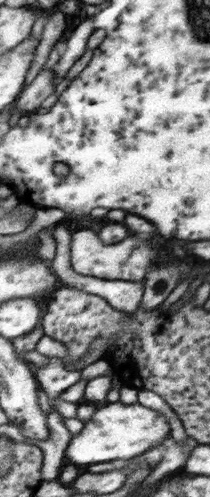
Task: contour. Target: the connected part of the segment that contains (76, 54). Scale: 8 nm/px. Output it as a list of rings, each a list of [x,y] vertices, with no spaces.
[[[94,20],[82,21],[72,32],[72,38],[65,43],[66,51],[63,52],[62,58],[58,61],[57,66],[53,69],[58,76],[58,80],[62,80],[68,74],[68,70],[74,67],[74,64],[84,56],[88,50],[88,41],[96,29],[94,28]]]

